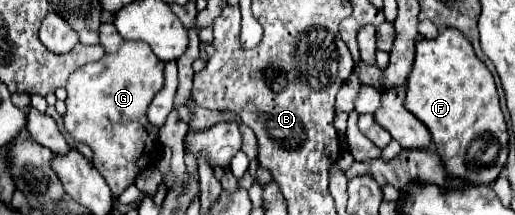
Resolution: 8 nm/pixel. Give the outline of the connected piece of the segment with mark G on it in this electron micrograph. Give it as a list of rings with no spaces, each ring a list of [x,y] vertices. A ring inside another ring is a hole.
[[[103,23],[101,27],[99,27],[99,45],[105,49],[105,55],[103,55],[103,59],[99,59],[99,61],[95,61],[95,63],[89,63],[89,65],[85,65],[83,69],[78,69],[68,79],[66,85],[66,91],[69,93],[69,97],[67,97],[67,113],[65,113],[65,117],[63,117],[63,121],[65,121],[65,129],[67,129],[67,133],[73,137],[73,139],[77,139],[77,141],[81,141],[81,143],[85,143],[85,145],[89,145],[91,147],[91,151],[93,151],[93,165],[97,167],[97,171],[103,175],[103,179],[107,181],[107,185],[109,185],[109,189],[111,189],[111,193],[113,193],[113,197],[119,197],[129,185],[133,185],[135,183],[135,179],[137,179],[137,175],[147,167],[147,165],[151,165],[151,163],[155,163],[157,159],[159,159],[159,155],[161,155],[161,143],[159,143],[159,127],[155,127],[155,125],[151,125],[149,123],[149,119],[147,119],[147,107],[151,105],[151,101],[153,101],[153,97],[155,97],[155,93],[163,87],[163,63],[159,63],[159,59],[155,59],[155,55],[153,55],[153,51],[151,51],[151,47],[147,47],[147,43],[139,43],[139,41],[127,41],[127,39],[121,39],[121,35],[117,33],[117,29],[115,29],[115,25],[113,23]]]

